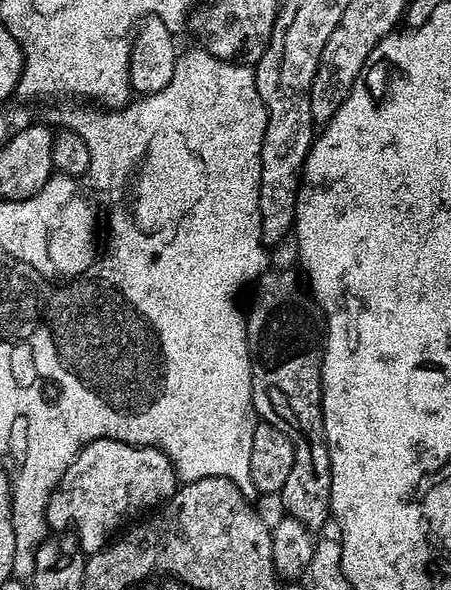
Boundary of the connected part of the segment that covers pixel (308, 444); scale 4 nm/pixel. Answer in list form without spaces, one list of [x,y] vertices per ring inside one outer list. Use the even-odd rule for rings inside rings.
[[[269,269],[255,280],[256,292],[252,304],[246,307],[248,352],[252,358],[252,407],[263,422],[282,429],[290,437],[294,445],[294,469],[290,469],[280,495],[287,518],[297,519],[316,533],[324,522],[329,522],[332,509],[332,470],[328,442],[324,440],[322,389],[326,320],[297,275]]]

